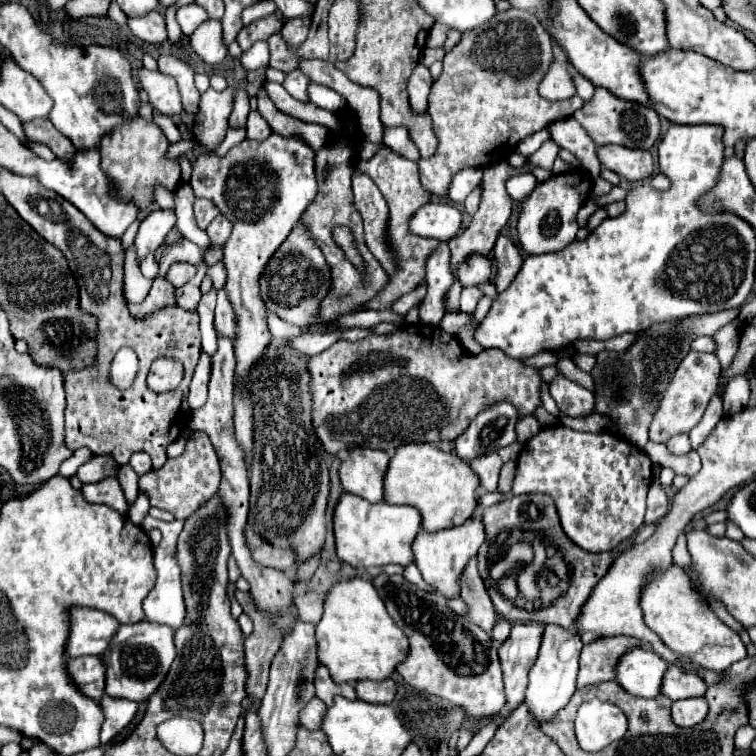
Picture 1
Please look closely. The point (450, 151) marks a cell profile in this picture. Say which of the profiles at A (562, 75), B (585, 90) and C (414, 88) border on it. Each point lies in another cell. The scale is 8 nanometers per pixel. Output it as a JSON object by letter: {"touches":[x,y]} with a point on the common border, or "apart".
{"A":{"touches":[545,75]},"B":{"touches":[580,97]},"C":{"touches":[427,96]}}

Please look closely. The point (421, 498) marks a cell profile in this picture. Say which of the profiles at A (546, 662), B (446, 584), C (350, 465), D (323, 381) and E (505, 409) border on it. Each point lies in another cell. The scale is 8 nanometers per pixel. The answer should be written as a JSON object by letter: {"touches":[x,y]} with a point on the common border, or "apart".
{"A":"apart","B":{"touches":[448,526]},"C":{"touches":[383,476]},"D":{"touches":[414,442]},"E":{"touches":[459,457]}}

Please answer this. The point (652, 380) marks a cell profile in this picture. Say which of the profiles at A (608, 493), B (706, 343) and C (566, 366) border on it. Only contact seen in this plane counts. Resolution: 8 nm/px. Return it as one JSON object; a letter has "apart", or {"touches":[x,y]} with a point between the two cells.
{"A":{"touches":[628,441]},"B":{"touches":[697,336]},"C":{"touches":[593,381]}}

